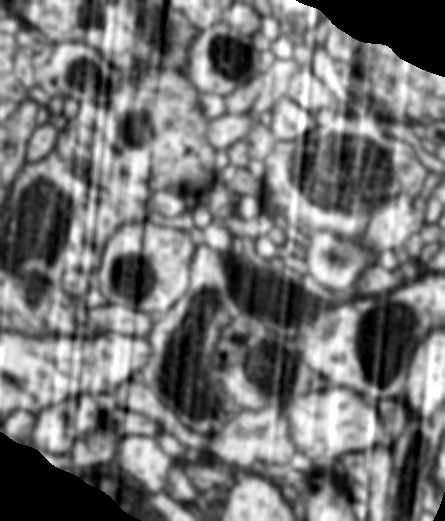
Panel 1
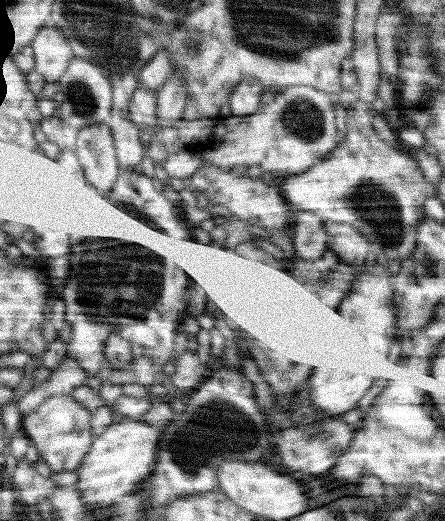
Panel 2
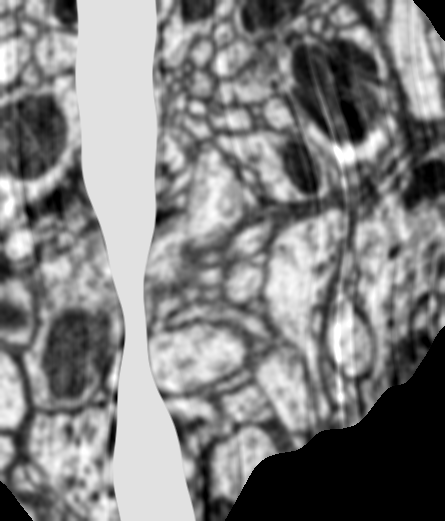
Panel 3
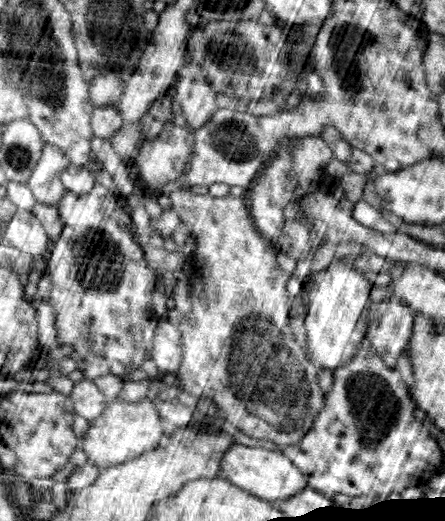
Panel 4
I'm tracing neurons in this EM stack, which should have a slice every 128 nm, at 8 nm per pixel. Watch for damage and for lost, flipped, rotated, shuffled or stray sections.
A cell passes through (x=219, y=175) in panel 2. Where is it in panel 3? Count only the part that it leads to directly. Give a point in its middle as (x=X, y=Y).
(x=84, y=307)

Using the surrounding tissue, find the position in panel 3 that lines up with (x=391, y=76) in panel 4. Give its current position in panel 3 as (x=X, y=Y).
(x=431, y=240)

